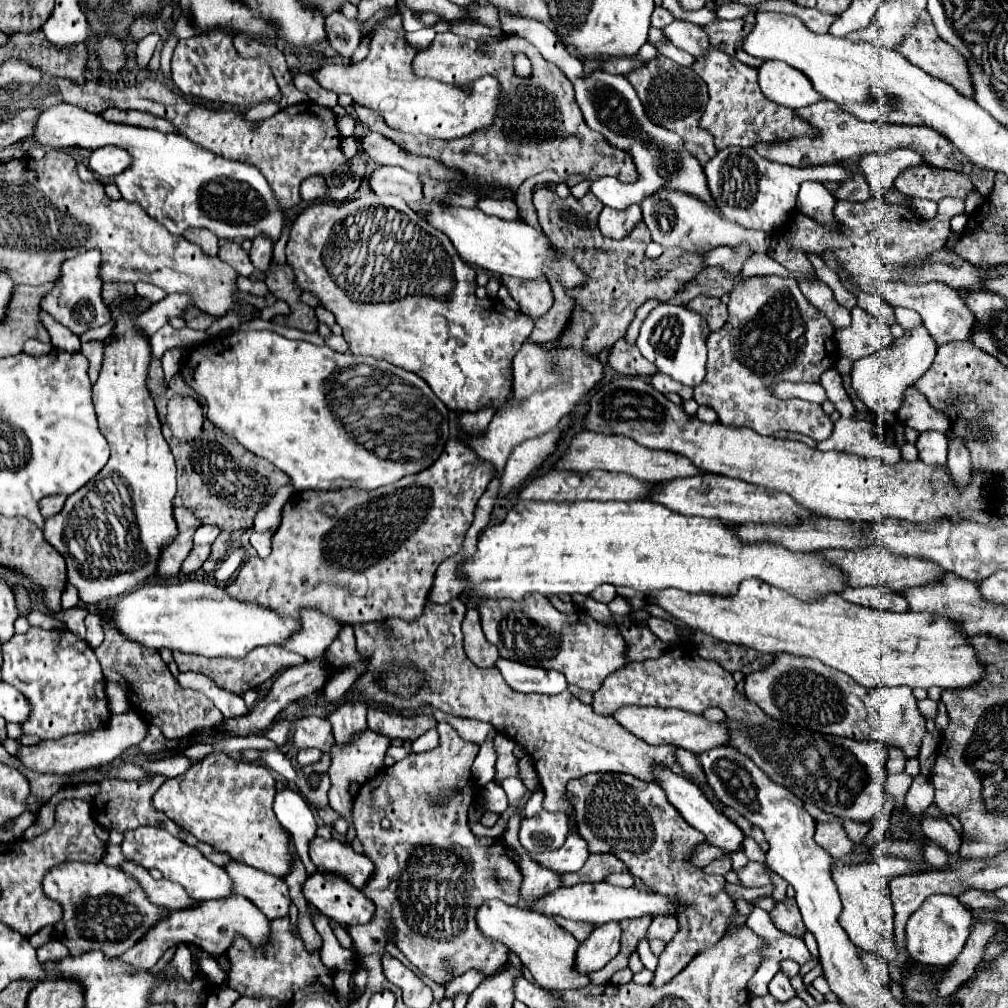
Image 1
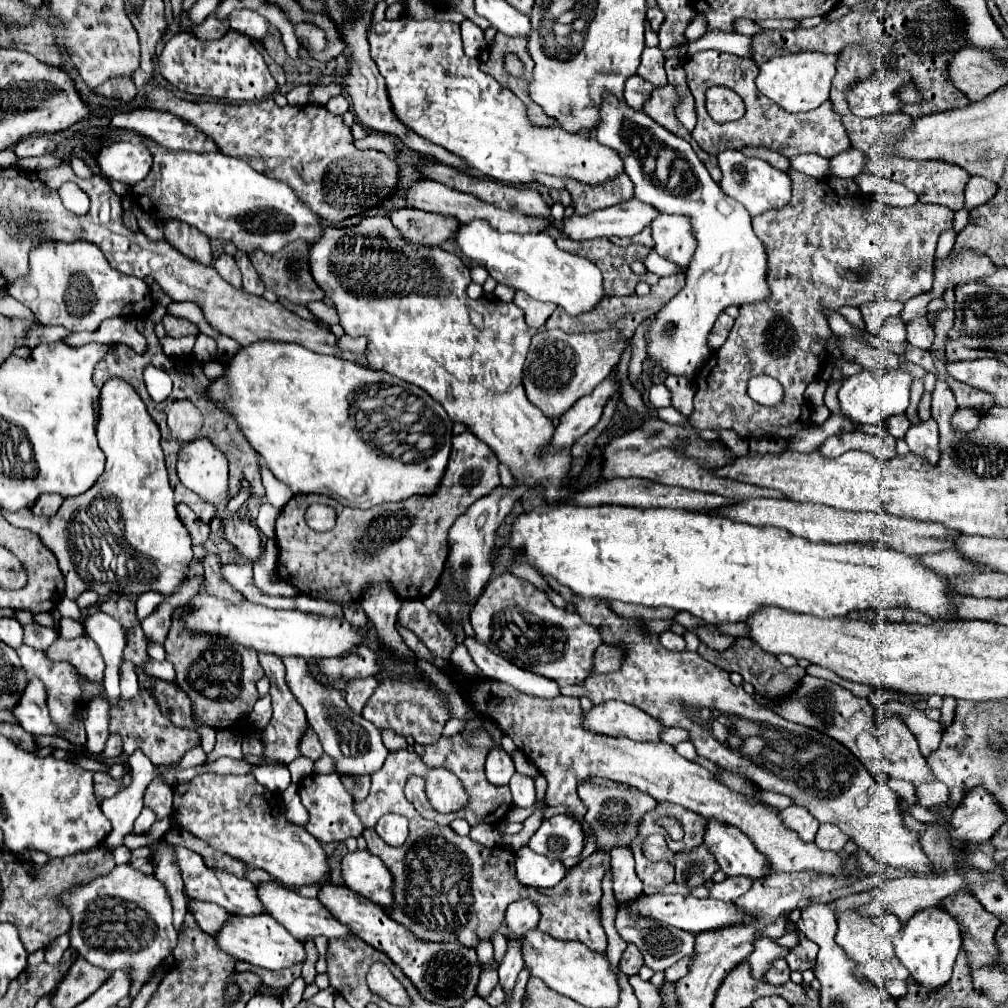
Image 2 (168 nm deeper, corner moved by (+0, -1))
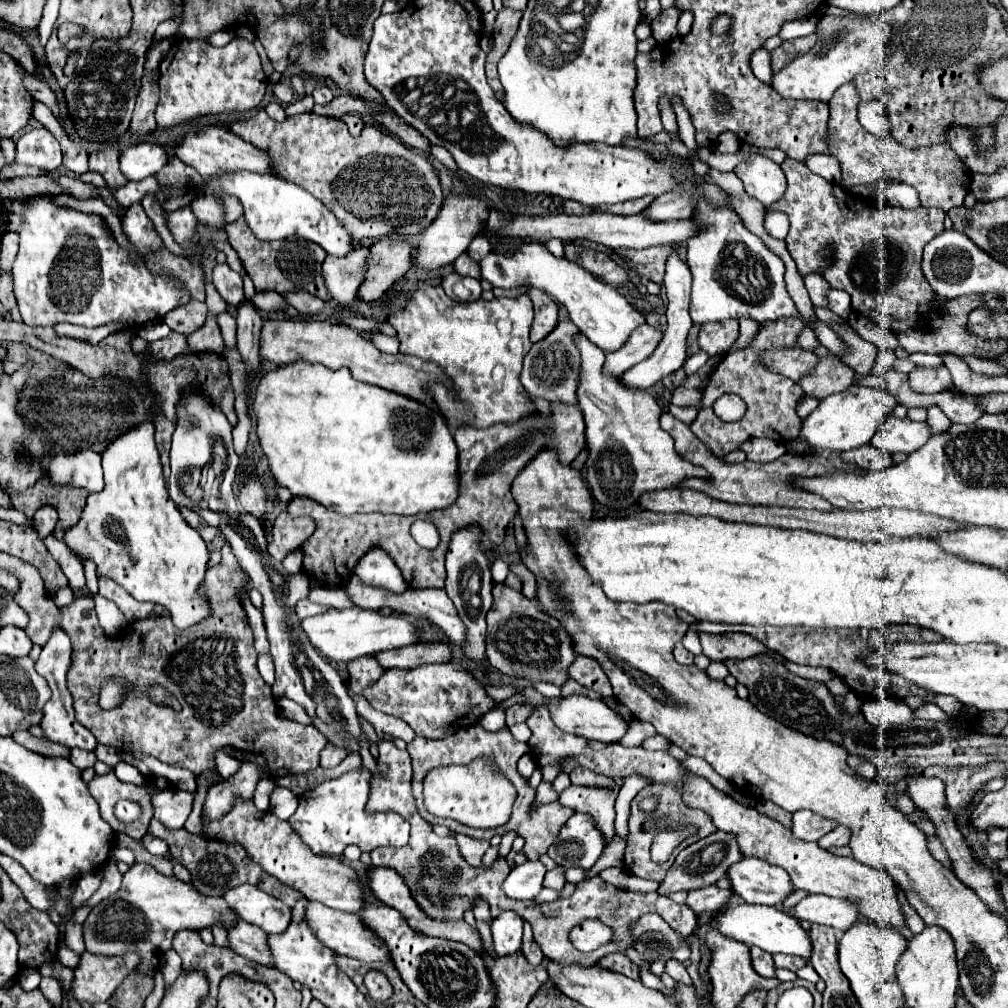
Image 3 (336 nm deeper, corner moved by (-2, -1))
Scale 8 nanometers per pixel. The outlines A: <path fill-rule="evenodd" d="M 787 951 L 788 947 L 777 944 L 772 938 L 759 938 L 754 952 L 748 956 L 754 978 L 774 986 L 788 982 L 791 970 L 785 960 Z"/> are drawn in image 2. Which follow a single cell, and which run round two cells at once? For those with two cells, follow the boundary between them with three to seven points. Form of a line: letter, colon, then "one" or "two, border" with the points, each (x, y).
A: two, border (784, 958), (776, 957), (770, 963), (763, 973), (764, 980)

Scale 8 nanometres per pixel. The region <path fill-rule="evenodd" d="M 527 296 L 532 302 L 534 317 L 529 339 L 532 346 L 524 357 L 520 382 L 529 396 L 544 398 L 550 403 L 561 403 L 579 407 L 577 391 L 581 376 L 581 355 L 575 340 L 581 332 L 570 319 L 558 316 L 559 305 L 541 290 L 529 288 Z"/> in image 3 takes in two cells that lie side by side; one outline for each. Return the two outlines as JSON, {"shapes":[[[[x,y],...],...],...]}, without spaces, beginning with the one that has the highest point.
{"shapes":[[[[529,288],[527,296],[530,298],[534,309],[529,339],[532,343],[539,342],[555,328],[561,319],[561,316],[558,316],[558,310],[561,311],[561,308],[553,298],[549,298],[541,290]]],[[[564,317],[555,328],[539,342],[534,342],[524,357],[520,382],[529,396],[544,398],[550,403],[561,403],[579,407],[577,391],[581,376],[581,355],[575,340],[581,332],[578,326]]]]}

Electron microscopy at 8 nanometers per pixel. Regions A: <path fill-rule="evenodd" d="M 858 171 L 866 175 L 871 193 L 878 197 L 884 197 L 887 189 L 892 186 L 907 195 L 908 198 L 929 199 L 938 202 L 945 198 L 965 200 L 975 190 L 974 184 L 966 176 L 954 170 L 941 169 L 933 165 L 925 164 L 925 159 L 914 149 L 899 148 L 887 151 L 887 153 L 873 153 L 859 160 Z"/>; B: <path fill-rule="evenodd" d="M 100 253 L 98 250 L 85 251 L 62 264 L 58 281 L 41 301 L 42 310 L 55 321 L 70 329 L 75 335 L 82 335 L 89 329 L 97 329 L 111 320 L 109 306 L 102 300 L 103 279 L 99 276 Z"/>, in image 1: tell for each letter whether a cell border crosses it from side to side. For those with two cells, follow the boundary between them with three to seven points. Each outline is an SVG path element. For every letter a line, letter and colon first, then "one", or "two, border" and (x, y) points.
A: two, border (924, 164), (906, 168), (893, 181), (893, 185)
B: one

